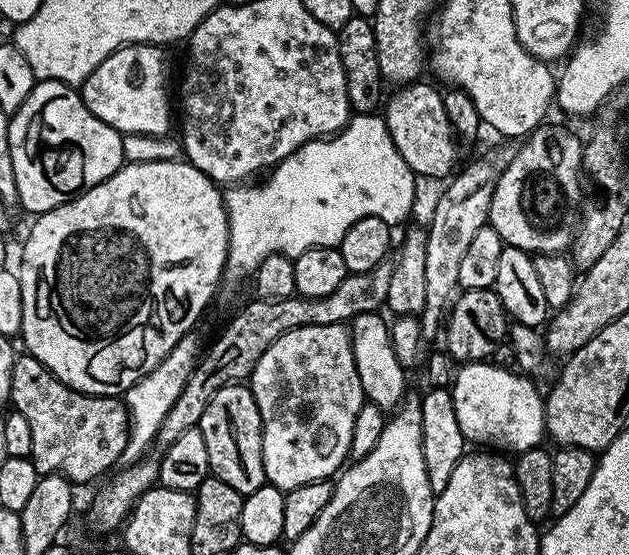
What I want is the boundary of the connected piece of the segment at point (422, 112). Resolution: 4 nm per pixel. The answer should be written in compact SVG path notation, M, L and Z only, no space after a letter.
M420 79L410 85L401 85L395 93L386 98L385 120L389 127L389 135L405 163L420 178L443 177L447 179L456 172L455 160L459 157L459 149L455 146L457 134L451 128L449 115L445 115L443 93L433 86L426 85L426 80Z

